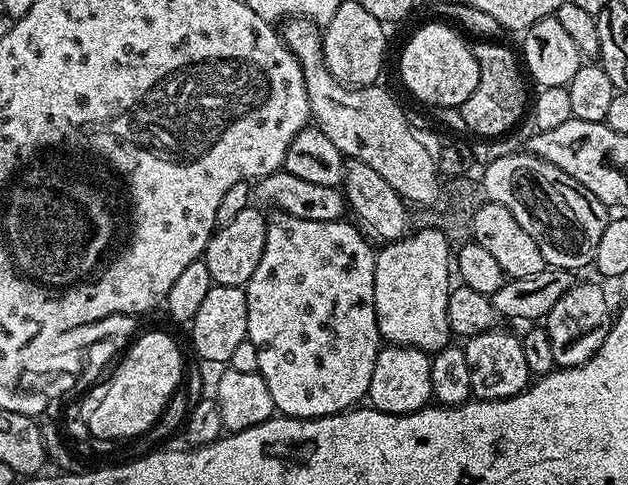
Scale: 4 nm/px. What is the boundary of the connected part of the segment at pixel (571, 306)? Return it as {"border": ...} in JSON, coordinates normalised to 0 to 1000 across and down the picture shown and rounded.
{"border":[[[914,581],[912,592],[903,596],[903,604],[896,604],[873,641],[865,672],[889,759],[928,753],[960,711],[973,672],[970,616],[962,596],[951,584]]]}

